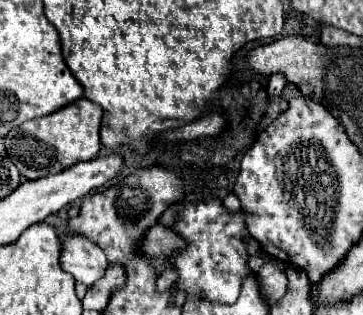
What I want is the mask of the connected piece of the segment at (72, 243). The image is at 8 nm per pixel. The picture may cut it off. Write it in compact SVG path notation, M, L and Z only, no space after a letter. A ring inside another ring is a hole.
M71 235L69 239L63 237L63 255L61 267L75 277L75 281L83 285L93 285L97 279L105 275L107 269L105 253L81 235Z

